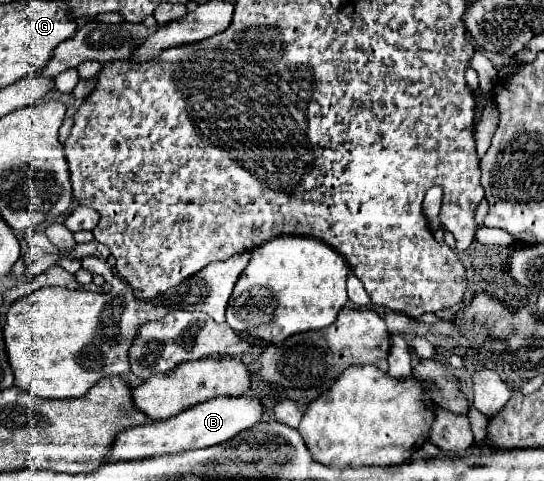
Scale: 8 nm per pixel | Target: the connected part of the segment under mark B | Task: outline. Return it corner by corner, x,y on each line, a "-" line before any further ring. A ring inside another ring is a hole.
219,395
215,399
197,403
187,411
167,419
167,421
151,421
147,425
125,429
117,435
117,441
111,447
111,461
135,461
145,457
155,457
163,453
183,453
201,447
213,447
229,441
237,433
253,427
263,415
263,401
253,395

